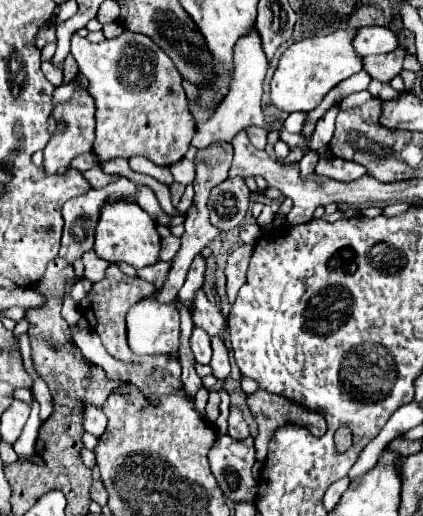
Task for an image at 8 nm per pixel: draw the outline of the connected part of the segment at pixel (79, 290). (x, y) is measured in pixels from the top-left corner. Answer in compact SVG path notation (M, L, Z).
M83 278L83 280L79 280L79 282L71 288L71 298L73 298L73 302L75 302L75 304L79 304L79 302L87 296L87 292L89 292L89 290L91 290L91 282L89 282L89 280L85 280L85 278Z

